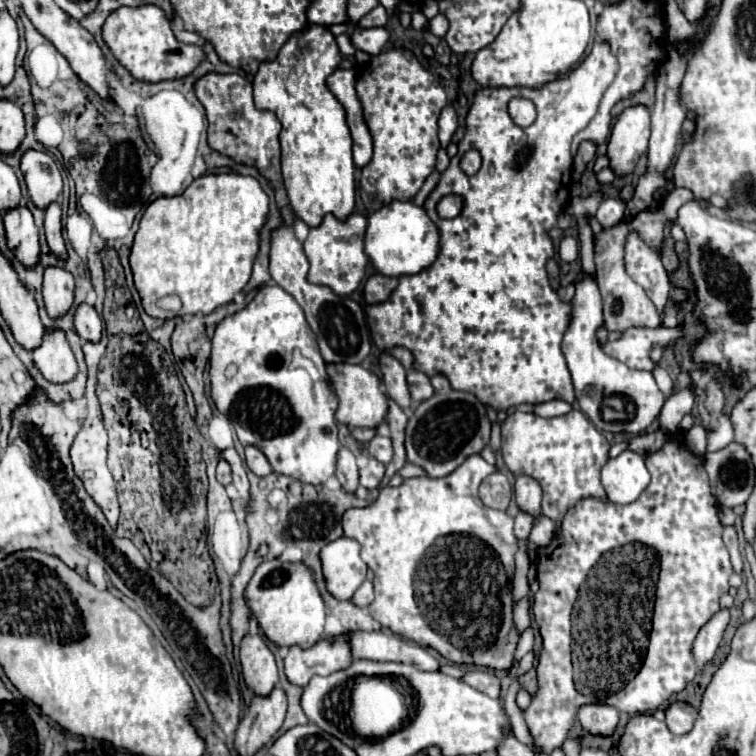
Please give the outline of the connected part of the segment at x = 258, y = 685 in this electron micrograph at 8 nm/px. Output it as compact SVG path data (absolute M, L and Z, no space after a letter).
M261 634L245 636L241 642L241 674L255 696L269 696L277 684L277 664Z

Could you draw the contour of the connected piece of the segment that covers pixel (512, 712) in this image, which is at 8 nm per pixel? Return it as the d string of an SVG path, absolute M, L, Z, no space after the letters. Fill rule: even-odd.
M513 680L513 682L511 682L511 688L509 688L509 692L507 692L507 698L505 698L505 710L507 710L507 714L509 714L509 720L511 720L511 726L513 726L515 736L517 736L523 744L533 746L533 740L531 740L529 728L527 728L527 724L525 724L525 718L523 718L521 710L517 708L517 704L515 704L515 694L517 694L517 690L519 690L519 684L517 684L517 680Z

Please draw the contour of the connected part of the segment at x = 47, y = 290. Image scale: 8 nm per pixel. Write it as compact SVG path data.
M47 268L43 280L43 300L45 310L51 318L67 314L73 306L73 276L63 268Z

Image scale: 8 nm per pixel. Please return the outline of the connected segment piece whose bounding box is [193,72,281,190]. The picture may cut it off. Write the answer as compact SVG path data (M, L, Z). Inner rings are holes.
M207 72L195 84L195 96L205 108L207 114L207 142L209 146L235 160L237 164L247 164L259 170L267 178L269 186L275 190L281 184L281 166L279 166L279 130L281 124L277 116L269 110L257 110L253 106L251 82L239 74L217 74Z

